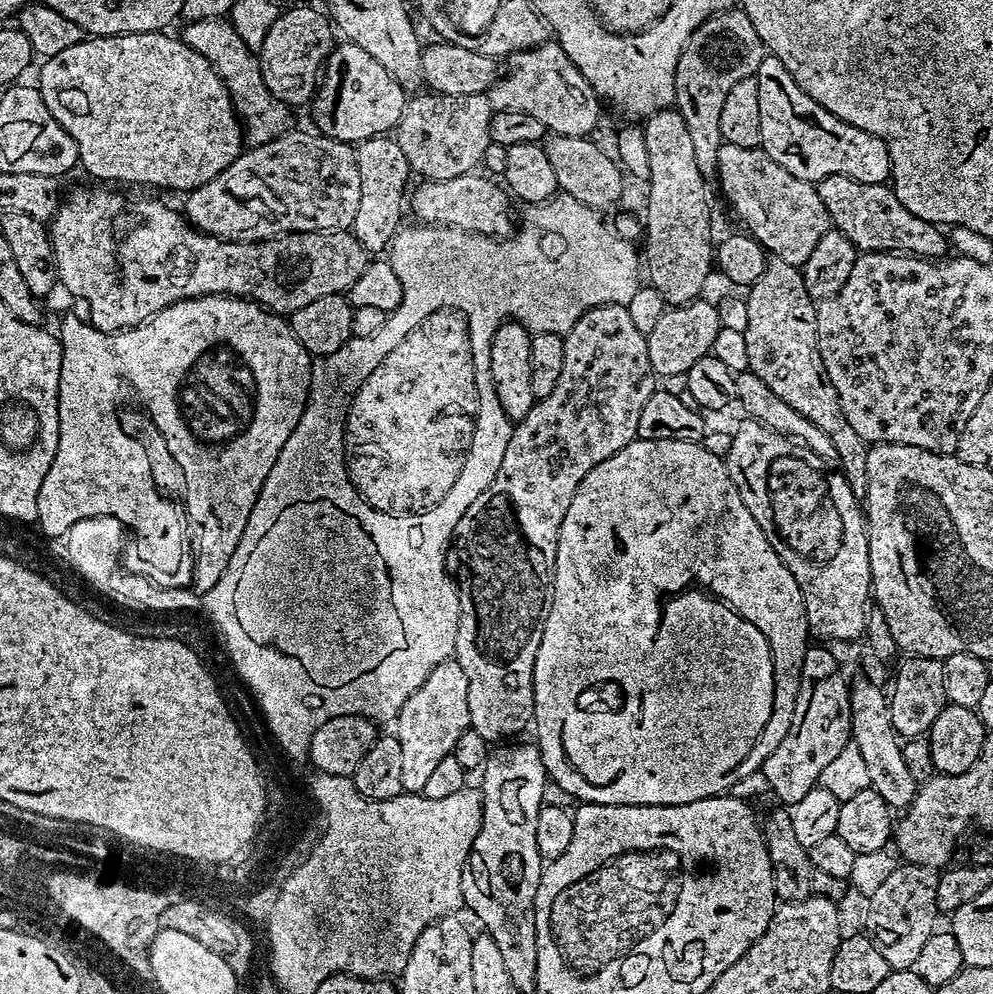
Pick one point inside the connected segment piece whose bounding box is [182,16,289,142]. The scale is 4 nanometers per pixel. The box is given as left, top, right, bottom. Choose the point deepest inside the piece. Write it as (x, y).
(264, 116)

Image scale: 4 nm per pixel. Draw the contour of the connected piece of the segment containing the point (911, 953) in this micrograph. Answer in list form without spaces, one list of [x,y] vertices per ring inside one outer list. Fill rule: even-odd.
[[[902,862],[868,898],[865,933],[893,971],[911,969],[919,951],[922,950],[923,943],[936,930],[936,916],[938,917],[939,913],[937,878],[935,869]]]

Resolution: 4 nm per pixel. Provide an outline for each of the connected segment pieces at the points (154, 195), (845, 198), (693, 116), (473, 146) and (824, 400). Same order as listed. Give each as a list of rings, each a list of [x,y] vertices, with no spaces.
[[[79,170],[61,188],[52,192],[52,197],[41,206],[38,211],[38,223],[42,230],[42,238],[46,238],[46,246],[52,255],[52,275],[55,283],[60,284],[61,289],[78,297],[84,313],[101,328],[109,330],[121,327],[125,324],[136,324],[140,320],[147,320],[153,312],[161,306],[167,306],[175,301],[191,298],[194,296],[238,296],[246,300],[255,300],[257,304],[277,313],[290,314],[302,306],[314,302],[314,298],[323,296],[334,296],[345,293],[358,278],[368,264],[370,256],[364,251],[362,245],[357,242],[356,237],[348,230],[337,230],[335,232],[285,232],[275,238],[264,240],[223,240],[219,236],[211,236],[201,232],[199,228],[188,223],[184,215],[184,204],[181,199],[175,200],[175,195],[164,190],[153,190],[148,186],[132,184],[123,180],[112,180],[109,176],[99,176],[91,170]]]
[[[830,174],[826,178],[815,181],[815,185],[818,198],[822,198],[822,206],[826,206],[828,211],[831,227],[844,234],[860,252],[907,252],[914,256],[940,258],[949,251],[948,240],[940,233],[943,231],[937,225],[910,214],[910,210],[906,210],[906,206],[898,202],[896,193],[887,183],[858,182],[849,176]]]
[[[739,6],[716,12],[710,19],[703,20],[680,51],[674,74],[674,107],[682,114],[682,122],[686,122],[686,131],[694,146],[694,159],[698,162],[698,170],[706,178],[715,177],[718,150],[724,143],[720,122],[726,94],[734,82],[756,73],[765,52],[758,30],[754,30],[754,22],[750,22]]]
[[[482,92],[465,96],[420,95],[416,94],[405,99],[404,109],[394,129],[394,139],[398,142],[398,146],[402,146],[402,154],[406,154],[406,162],[412,167],[417,177],[425,180],[449,180],[469,175],[475,169],[472,167],[475,164],[477,167],[483,161],[484,151],[490,143],[488,120],[492,117],[494,110],[488,104],[487,95]]]
[[[772,258],[767,261],[762,274],[747,289],[746,292],[746,330],[743,332],[746,338],[746,358],[748,359],[748,371],[754,373],[782,400],[790,410],[802,414],[830,442],[834,444],[836,460],[839,471],[844,473],[850,490],[858,498],[868,495],[866,486],[866,454],[869,445],[855,431],[850,422],[846,422],[846,414],[842,414],[842,402],[826,374],[826,366],[822,362],[822,354],[818,350],[818,338],[816,337],[816,304],[809,295],[804,273],[797,265],[790,262]]]

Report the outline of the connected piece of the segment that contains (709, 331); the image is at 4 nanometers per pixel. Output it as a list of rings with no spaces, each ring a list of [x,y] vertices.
[[[701,298],[699,300],[692,300],[689,304],[677,304],[675,306],[669,307],[662,314],[662,318],[658,318],[657,324],[654,325],[654,330],[650,330],[646,333],[648,337],[648,353],[650,354],[650,366],[652,367],[653,372],[656,373],[657,377],[664,378],[664,376],[680,376],[683,377],[690,370],[690,366],[694,366],[694,362],[698,362],[698,358],[709,355],[712,350],[712,343],[714,338],[718,334],[720,327],[720,315],[716,310],[716,304],[710,302],[707,304],[707,299]]]

